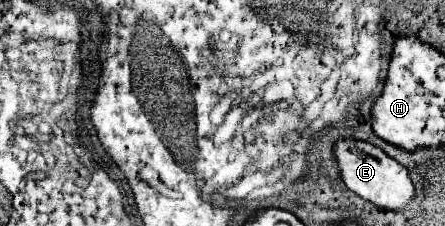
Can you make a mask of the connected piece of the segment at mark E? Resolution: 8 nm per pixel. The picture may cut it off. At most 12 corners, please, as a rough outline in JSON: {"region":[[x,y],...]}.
{"region":[[364,141],[334,151],[344,183],[382,209],[414,199],[406,167]]}

